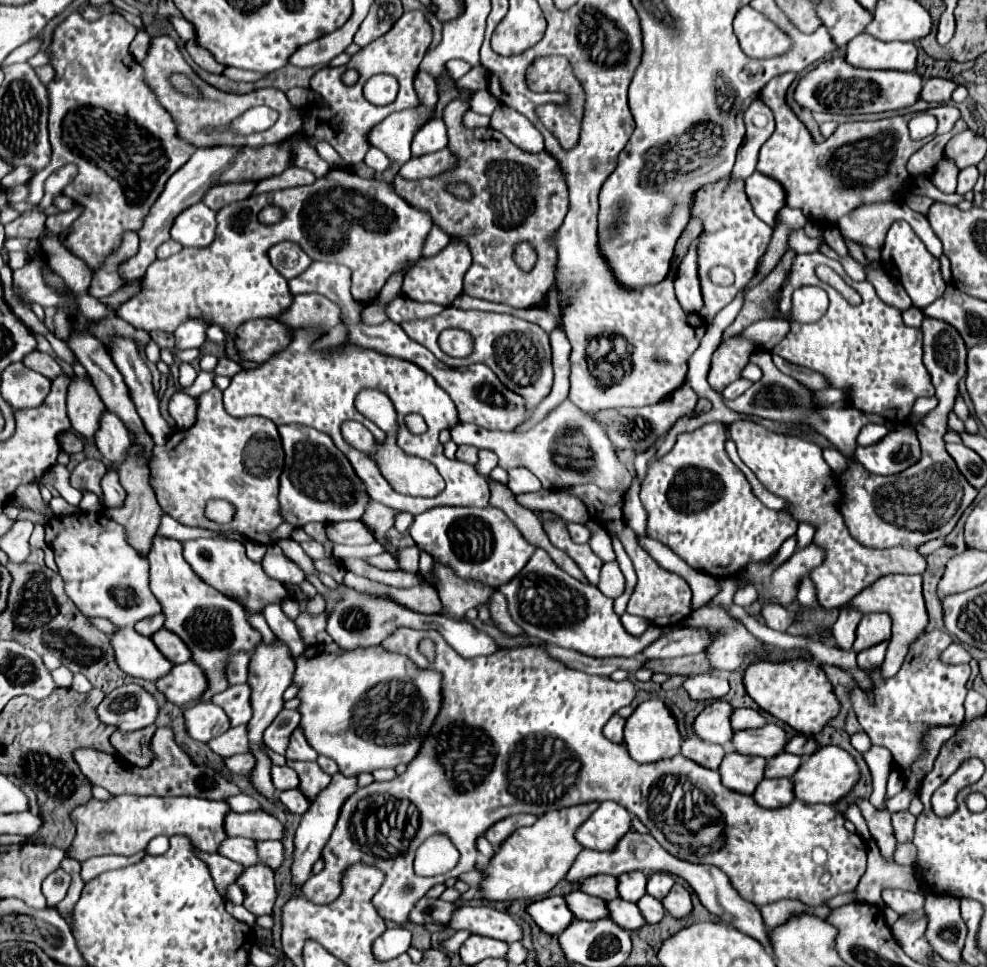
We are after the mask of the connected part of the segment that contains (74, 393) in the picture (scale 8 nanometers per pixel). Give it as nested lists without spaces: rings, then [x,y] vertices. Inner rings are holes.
[[[73,375],[73,383],[69,383],[69,395],[67,395],[67,415],[71,419],[73,429],[81,433],[85,439],[93,441],[103,411],[105,405],[101,403],[101,397],[93,387],[91,379]]]

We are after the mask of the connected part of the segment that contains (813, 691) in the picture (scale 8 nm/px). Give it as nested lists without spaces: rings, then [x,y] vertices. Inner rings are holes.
[[[805,658],[781,662],[759,661],[747,669],[745,687],[763,711],[775,715],[795,731],[811,737],[839,713],[839,703],[833,695],[831,683],[819,666],[820,663]]]

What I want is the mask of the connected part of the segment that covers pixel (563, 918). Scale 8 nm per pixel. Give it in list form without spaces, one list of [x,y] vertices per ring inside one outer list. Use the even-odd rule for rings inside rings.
[[[565,897],[539,899],[531,903],[527,911],[545,933],[555,933],[555,935],[565,931],[565,927],[569,927],[569,923],[575,919],[573,913],[569,913]]]

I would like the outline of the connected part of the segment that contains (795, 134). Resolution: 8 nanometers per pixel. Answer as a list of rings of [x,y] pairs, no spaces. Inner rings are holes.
[[[783,73],[779,77],[773,77],[761,91],[761,101],[773,111],[777,127],[759,151],[757,171],[779,179],[781,187],[785,187],[789,193],[785,205],[801,209],[803,215],[813,223],[835,223],[839,217],[847,215],[859,205],[895,201],[905,195],[911,181],[905,165],[915,151],[931,141],[931,137],[921,141],[913,141],[909,137],[907,123],[913,115],[901,115],[881,121],[843,123],[829,139],[817,145],[809,129],[801,123],[801,119],[793,113],[785,99],[787,89],[795,77],[797,73]],[[853,167],[857,167],[857,179],[853,177]]]

